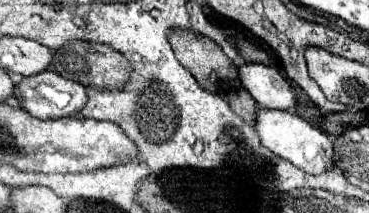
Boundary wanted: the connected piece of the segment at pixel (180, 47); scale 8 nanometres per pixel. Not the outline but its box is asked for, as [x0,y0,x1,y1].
[167,28,241,96]

